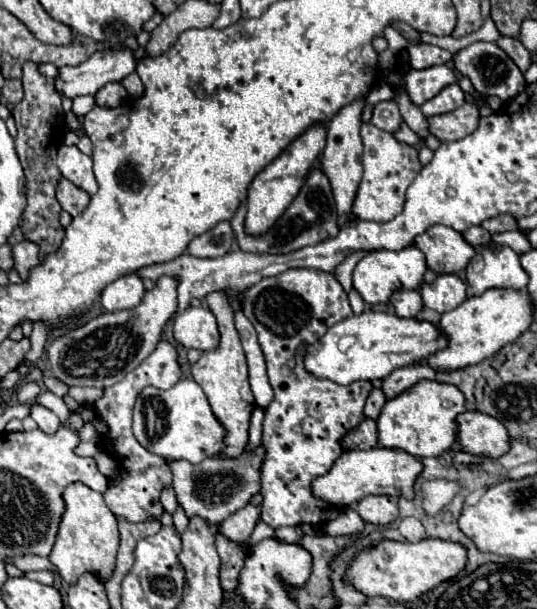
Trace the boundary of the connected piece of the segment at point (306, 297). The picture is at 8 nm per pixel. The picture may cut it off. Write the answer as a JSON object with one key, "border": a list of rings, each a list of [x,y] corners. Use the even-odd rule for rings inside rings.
{"border":[[[291,268],[279,276],[263,278],[249,286],[243,298],[243,314],[259,334],[269,384],[275,392],[271,404],[265,408],[261,440],[267,448],[265,464],[261,466],[261,520],[273,528],[301,524],[325,528],[325,524],[335,520],[343,508],[315,498],[311,482],[329,472],[335,460],[345,452],[341,442],[365,420],[363,406],[373,384],[369,380],[353,382],[349,386],[339,386],[331,380],[299,384],[293,368],[297,350],[303,344],[315,344],[333,324],[353,314],[347,294],[333,274]]]}

